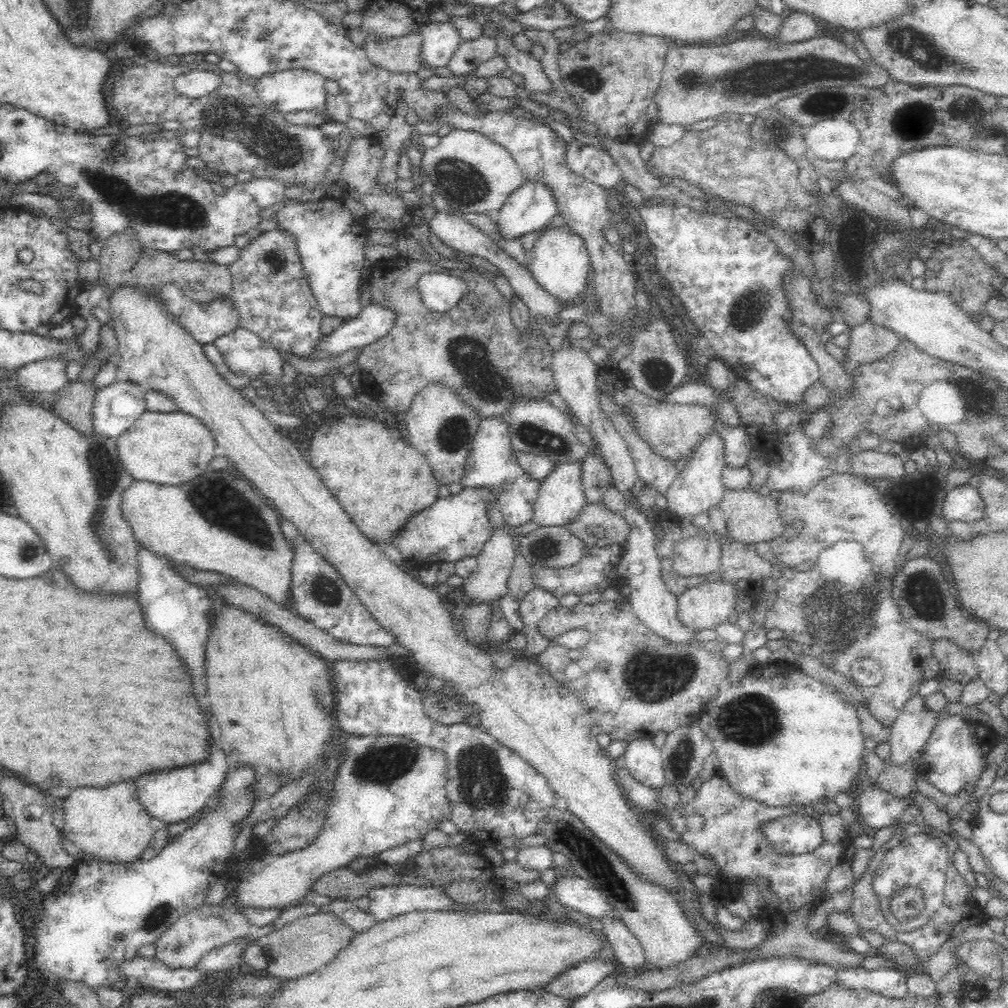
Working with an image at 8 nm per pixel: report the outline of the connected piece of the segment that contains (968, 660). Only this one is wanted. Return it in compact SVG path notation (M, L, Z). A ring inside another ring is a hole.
M936 640L932 646L932 656L936 656L940 662L940 678L960 682L962 686L978 678L978 666L974 664L974 656L962 650L958 644L952 644L950 640Z

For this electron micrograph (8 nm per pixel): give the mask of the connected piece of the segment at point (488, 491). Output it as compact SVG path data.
M504 480L498 486L476 486L464 488L460 494L450 494L446 498L438 498L438 502L420 514L416 514L410 524L402 532L398 532L396 548L402 552L406 560L416 560L418 564L442 564L456 562L464 556L480 556L486 542L494 536L494 528L488 520L490 504L498 506L500 494L506 492L508 482Z

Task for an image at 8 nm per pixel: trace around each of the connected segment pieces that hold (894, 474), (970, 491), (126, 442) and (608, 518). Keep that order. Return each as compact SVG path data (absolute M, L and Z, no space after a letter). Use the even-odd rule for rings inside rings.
M864 450L858 454L852 454L850 458L850 476L874 476L874 478L888 478L898 480L906 474L906 464L900 460L900 456L886 456L878 450Z
M972 484L948 488L944 498L944 518L948 520L978 520L982 518L984 502Z
M146 410L122 436L116 438L118 440L118 454L120 454L120 462L122 468L136 480L148 480L148 482L156 482L156 484L182 484L188 482L200 474L204 474L210 468L210 462L216 458L216 448L218 444L214 442L210 430L194 416L188 416L184 412L150 412Z
M590 502L588 506L584 506L582 514L578 516L576 522L568 524L566 530L572 532L572 536L580 538L588 548L606 548L606 546L622 546L628 542L628 536L630 536L630 524L624 520L624 516L620 512L610 512L604 502Z

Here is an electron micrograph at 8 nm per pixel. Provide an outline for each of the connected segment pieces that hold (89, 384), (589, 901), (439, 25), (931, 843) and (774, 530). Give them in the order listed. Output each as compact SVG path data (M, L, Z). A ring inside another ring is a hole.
M92 380L84 382L68 382L60 392L56 392L56 404L54 412L68 424L72 424L78 432L84 436L90 436L94 432L92 424L92 408L94 398L98 394L98 388Z
M554 868L538 870L540 882L546 884L548 892L558 898L558 902L564 908L570 908L574 912L584 912L590 918L600 918L604 914L612 914L612 906L600 896L598 888L590 884L590 880L578 878L578 876L564 876L556 872Z
M440 20L422 26L422 52L418 54L418 64L428 70L446 68L452 54L460 46L462 38L458 36L450 20Z
M928 832L914 834L914 836L908 836L904 842L900 842L896 848L892 848L890 852L886 852L882 856L882 864L874 876L874 894L878 898L882 912L884 912L884 918L898 932L916 932L928 920L938 916L938 912L944 908L944 864L940 864L940 858L936 852L936 840L942 840L942 838L938 838L934 832L932 834L928 834ZM900 888L920 888L920 892L924 894L924 902L926 902L916 916L906 918L906 920L898 920L894 916L894 912L890 910L892 890L896 892Z
M726 490L722 494L722 500L718 504L722 518L726 522L726 530L728 530L728 538L732 538L734 542L742 542L742 544L760 544L760 542L772 542L780 536L786 534L786 524L778 512L778 500L772 496L760 496L758 492L752 490Z

